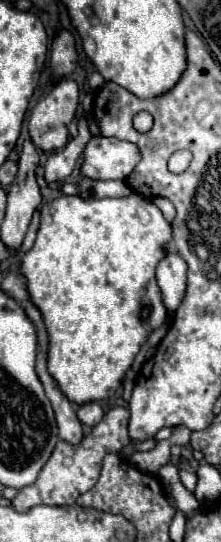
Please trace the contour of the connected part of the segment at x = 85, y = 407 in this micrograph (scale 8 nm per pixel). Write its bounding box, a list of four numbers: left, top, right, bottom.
[76,402,104,426]

